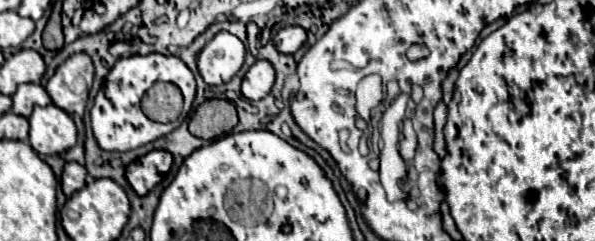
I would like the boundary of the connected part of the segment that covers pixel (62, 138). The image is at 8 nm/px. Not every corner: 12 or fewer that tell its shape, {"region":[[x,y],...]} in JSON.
{"region":[[53,104],[29,118],[29,144],[43,156],[77,142],[73,118]]}

